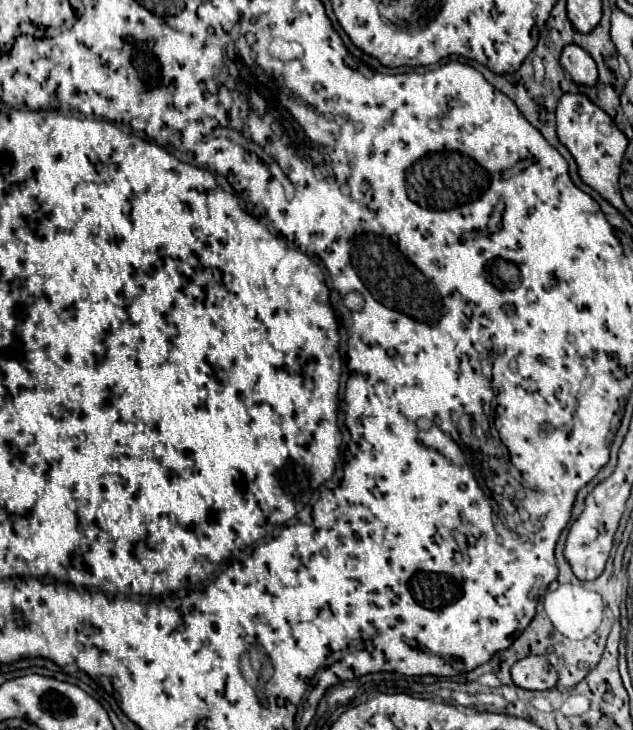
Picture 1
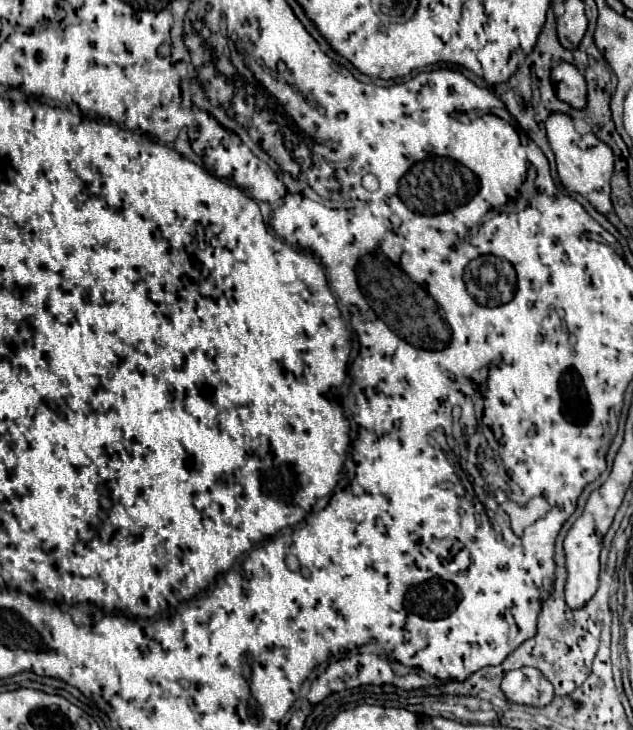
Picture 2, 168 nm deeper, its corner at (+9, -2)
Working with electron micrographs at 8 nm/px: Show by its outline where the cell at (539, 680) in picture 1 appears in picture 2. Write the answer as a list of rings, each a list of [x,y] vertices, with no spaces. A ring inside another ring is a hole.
[[[521,667],[509,671],[503,677],[501,689],[511,703],[529,705],[529,707],[545,707],[553,701],[553,685],[551,681],[533,667]]]

